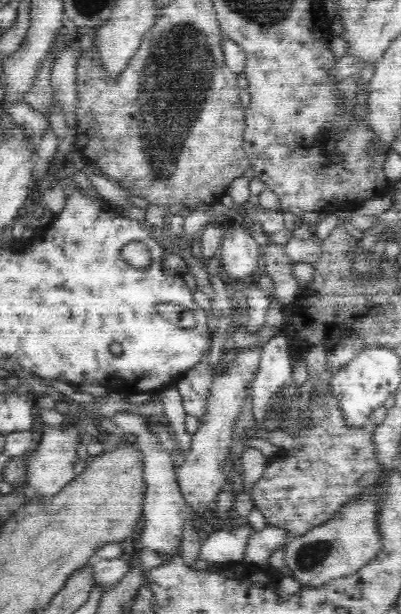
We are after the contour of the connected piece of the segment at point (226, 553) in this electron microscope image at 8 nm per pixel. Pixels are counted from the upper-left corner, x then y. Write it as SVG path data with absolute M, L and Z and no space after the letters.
M250 523L238 530L210 531L209 536L202 542L197 559L210 563L243 562L243 555L249 537L256 531Z

